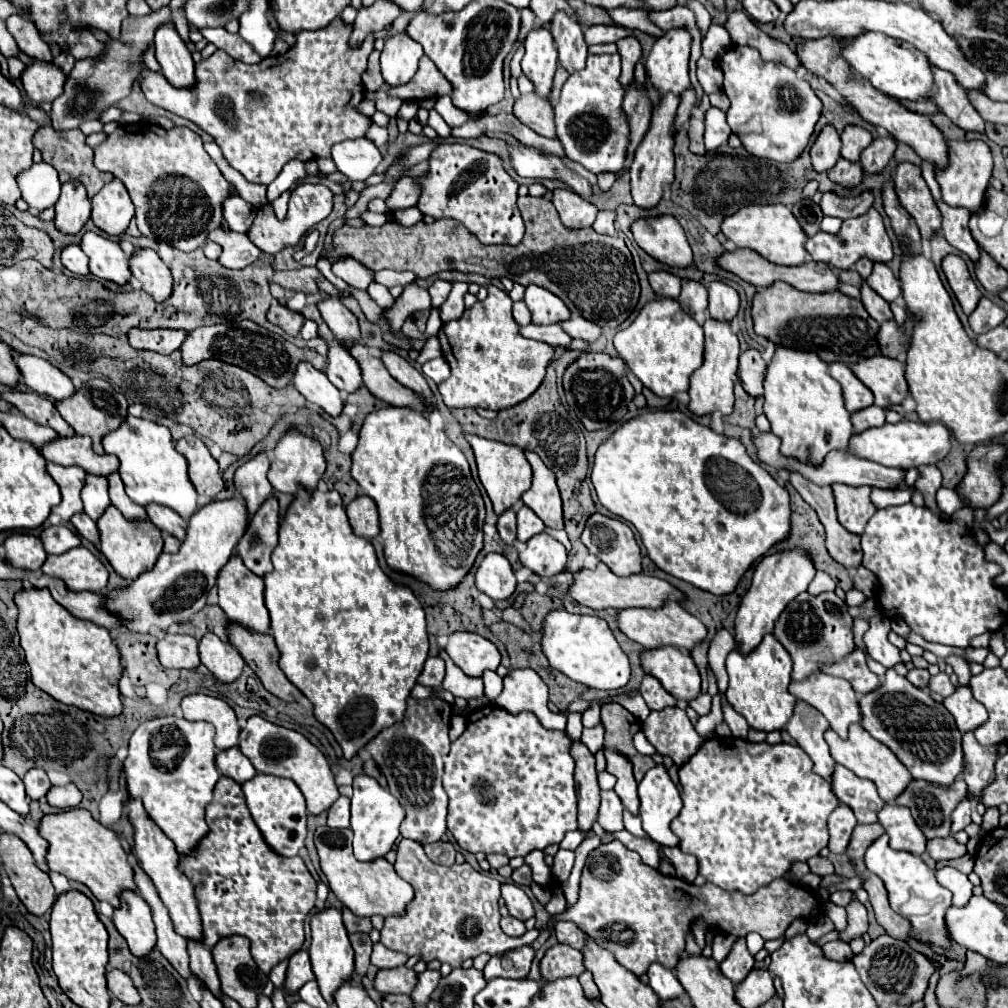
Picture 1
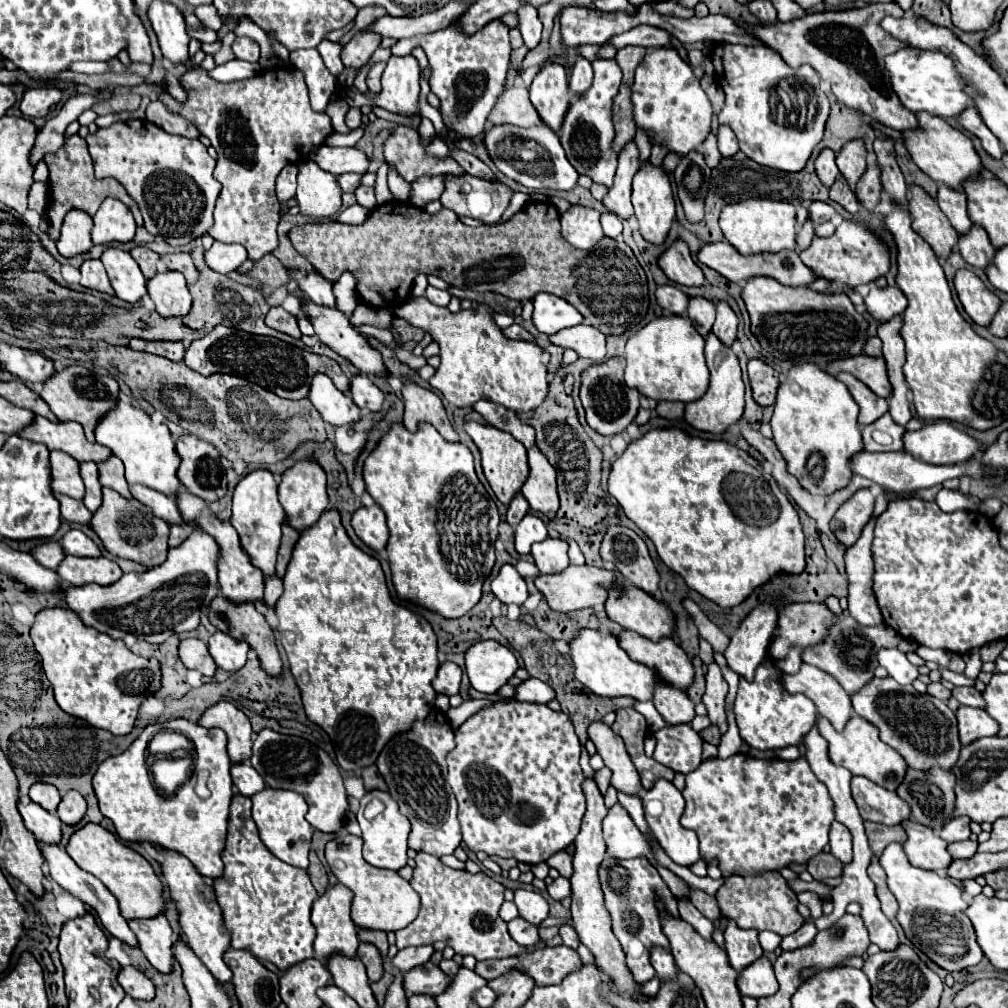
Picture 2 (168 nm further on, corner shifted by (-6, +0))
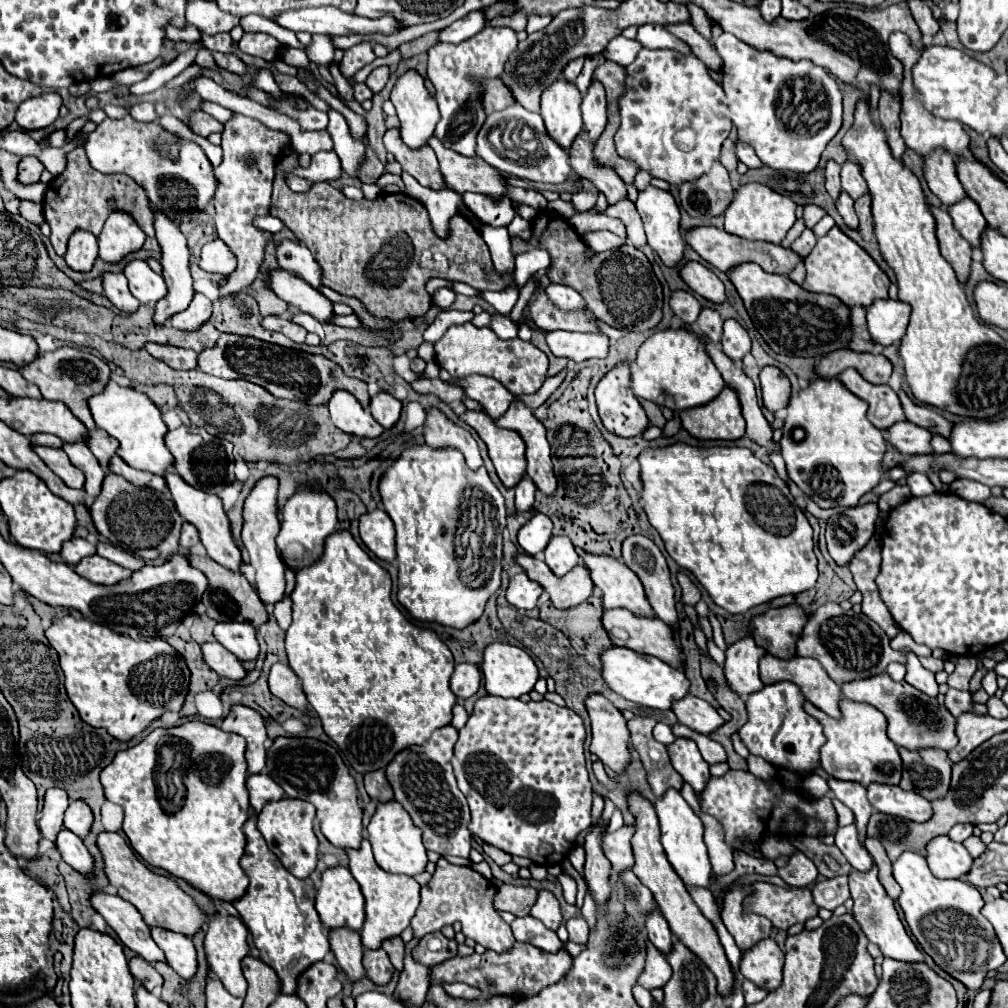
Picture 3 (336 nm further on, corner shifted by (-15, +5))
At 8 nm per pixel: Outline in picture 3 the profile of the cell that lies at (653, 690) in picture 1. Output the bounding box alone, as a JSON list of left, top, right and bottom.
[672,694,724,734]

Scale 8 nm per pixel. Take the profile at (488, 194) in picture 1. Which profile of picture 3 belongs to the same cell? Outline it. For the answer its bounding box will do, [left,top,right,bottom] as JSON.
[462,192,514,226]

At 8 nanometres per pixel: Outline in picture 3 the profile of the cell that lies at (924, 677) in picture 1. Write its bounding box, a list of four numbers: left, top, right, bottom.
[944,688,972,716]

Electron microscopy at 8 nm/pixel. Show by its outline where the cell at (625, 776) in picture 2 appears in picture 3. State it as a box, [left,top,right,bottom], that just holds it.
[586,694,630,774]

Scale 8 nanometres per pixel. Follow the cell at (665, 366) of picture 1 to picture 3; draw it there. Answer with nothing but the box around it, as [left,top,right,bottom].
[632,328,726,410]

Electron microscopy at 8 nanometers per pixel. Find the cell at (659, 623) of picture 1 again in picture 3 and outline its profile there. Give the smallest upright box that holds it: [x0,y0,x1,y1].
[578,550,656,618]

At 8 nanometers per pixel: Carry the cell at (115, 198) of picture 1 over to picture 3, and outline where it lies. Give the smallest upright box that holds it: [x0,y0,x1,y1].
[98,208,144,262]

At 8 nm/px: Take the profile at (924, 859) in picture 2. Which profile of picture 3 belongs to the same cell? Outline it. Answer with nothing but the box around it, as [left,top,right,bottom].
[926,834,972,878]

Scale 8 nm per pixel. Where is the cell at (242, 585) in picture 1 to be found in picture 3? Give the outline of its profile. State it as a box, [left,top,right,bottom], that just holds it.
[164,470,244,572]

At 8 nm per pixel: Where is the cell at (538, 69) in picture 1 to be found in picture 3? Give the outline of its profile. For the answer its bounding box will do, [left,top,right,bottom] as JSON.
[540,78,584,148]

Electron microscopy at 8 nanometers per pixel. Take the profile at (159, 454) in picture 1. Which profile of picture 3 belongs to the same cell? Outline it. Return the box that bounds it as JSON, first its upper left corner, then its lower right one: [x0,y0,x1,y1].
[88,380,174,476]

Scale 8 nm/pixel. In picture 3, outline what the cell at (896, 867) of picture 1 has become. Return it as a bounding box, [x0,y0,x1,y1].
[892,852,1006,990]

